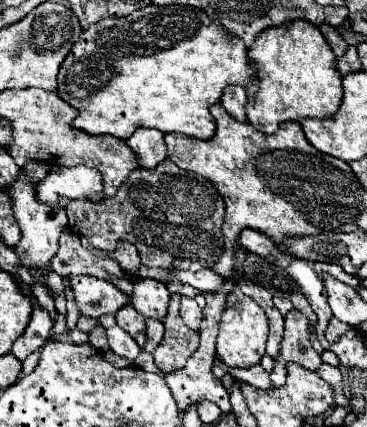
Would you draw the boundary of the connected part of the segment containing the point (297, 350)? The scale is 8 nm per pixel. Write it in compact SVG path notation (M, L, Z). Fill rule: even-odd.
M290 310L284 316L284 338L280 344L280 354L278 358L274 358L274 368L270 372L272 386L284 384L288 362L304 364L304 368L312 370L316 370L322 364L320 354L310 344L308 324L308 318L300 310Z

